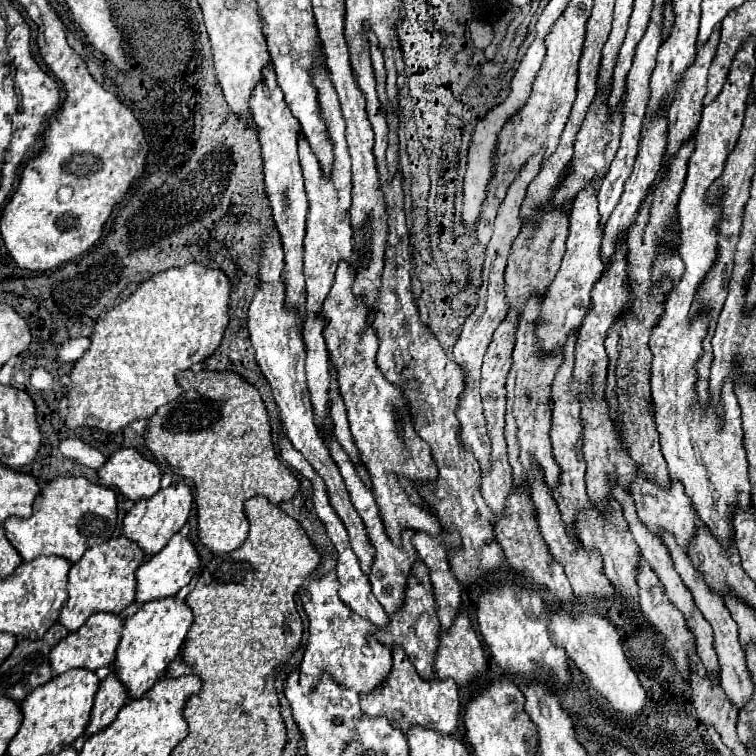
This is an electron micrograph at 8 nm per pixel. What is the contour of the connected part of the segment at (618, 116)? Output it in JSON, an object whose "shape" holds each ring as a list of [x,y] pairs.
{"shape":[[[603,90],[603,92],[597,92],[595,100],[591,102],[589,106],[589,112],[583,120],[583,126],[577,134],[577,140],[575,140],[575,154],[573,154],[573,160],[569,164],[569,174],[565,176],[559,192],[555,194],[555,204],[561,206],[565,204],[567,200],[575,198],[577,192],[581,188],[587,186],[587,182],[591,182],[593,178],[601,178],[607,174],[607,168],[619,148],[619,138],[621,138],[621,126],[623,126],[623,100],[617,104],[617,110],[613,110],[611,114],[611,108],[607,106],[607,98],[609,98],[609,92]]]}

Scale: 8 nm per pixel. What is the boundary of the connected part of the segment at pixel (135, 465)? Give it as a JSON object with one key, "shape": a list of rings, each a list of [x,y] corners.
{"shape":[[[133,448],[117,450],[101,468],[99,480],[107,488],[119,490],[125,498],[137,502],[151,498],[159,490],[159,466]]]}

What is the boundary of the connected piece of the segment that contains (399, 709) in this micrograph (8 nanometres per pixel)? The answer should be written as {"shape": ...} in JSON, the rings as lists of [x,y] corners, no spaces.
{"shape":[[[393,646],[391,652],[393,652],[393,664],[389,676],[373,692],[359,696],[361,710],[369,716],[387,716],[387,720],[391,720],[391,724],[395,724],[401,732],[407,732],[413,724],[419,724],[435,732],[457,734],[461,702],[455,680],[451,678],[439,680],[437,676],[431,680],[423,680],[415,672],[415,666],[407,660],[407,656],[403,656],[403,648]]]}

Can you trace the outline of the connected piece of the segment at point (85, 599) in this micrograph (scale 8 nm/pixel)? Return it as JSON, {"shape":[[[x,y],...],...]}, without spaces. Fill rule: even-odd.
{"shape":[[[125,536],[111,538],[97,548],[87,548],[79,562],[75,562],[69,570],[69,584],[67,584],[67,602],[63,604],[57,622],[63,624],[67,630],[79,630],[91,614],[97,612],[111,612],[119,614],[123,608],[133,604],[135,596],[135,570],[143,564],[145,554],[139,546],[135,546]]]}

